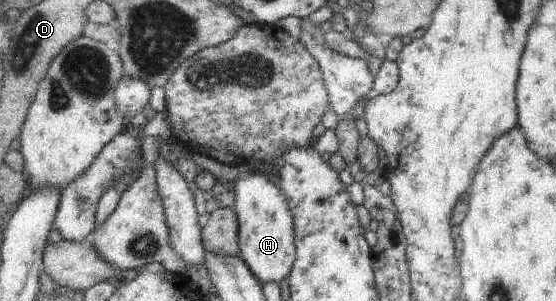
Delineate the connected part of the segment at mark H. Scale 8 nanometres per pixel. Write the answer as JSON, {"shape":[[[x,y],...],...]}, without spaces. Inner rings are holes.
{"shape":[[[250,172],[234,181],[234,211],[239,219],[241,257],[260,285],[280,283],[290,275],[297,260],[296,227],[285,191],[266,173]]]}

